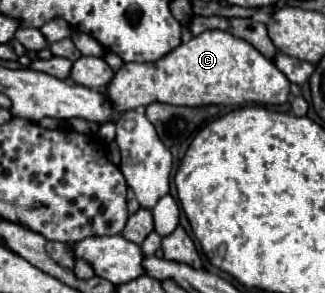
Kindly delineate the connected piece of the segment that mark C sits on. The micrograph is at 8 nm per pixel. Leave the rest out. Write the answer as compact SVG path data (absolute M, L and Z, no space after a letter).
M203 31L197 37L181 43L177 49L169 51L165 57L153 63L125 63L107 85L107 97L115 105L117 111L129 111L141 105L151 105L155 101L169 105L243 105L243 103L261 103L261 105L283 105L289 99L289 79L275 67L273 61L263 57L253 45L233 37L229 31Z

